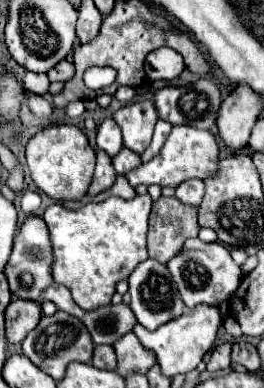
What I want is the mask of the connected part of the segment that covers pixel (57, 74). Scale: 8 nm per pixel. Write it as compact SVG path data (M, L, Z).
M66 59L60 61L54 69L48 71L48 77L52 81L68 81L68 79L72 79L72 75L74 75L74 65L70 61L66 61Z

